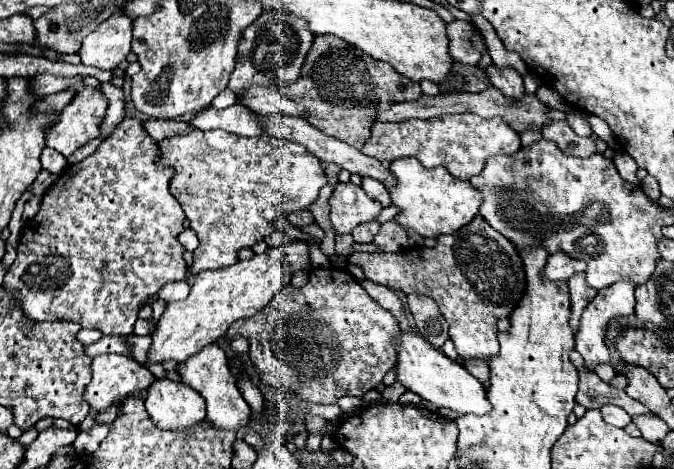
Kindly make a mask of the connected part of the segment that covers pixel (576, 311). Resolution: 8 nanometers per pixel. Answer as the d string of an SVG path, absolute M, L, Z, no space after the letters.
M584 272L572 276L568 280L568 286L570 286L570 300L572 300L572 320L570 320L570 324L572 324L574 330L578 330L580 316L582 316L586 304L590 304L594 300L596 292L594 292L594 288L590 288L586 284L586 274Z

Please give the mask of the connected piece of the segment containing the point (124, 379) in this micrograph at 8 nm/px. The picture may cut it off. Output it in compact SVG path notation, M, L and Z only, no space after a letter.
M114 354L96 356L92 362L92 382L86 386L84 398L96 412L104 412L110 404L140 390L146 390L154 380L156 380L154 374L148 368L140 366L136 360L132 360L130 356L114 356Z

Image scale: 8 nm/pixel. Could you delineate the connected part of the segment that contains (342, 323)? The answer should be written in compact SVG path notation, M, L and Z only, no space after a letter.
M316 268L310 272L306 286L282 288L256 316L234 322L228 330L228 336L248 338L250 358L264 384L276 386L312 404L336 404L342 396L362 398L368 390L374 390L382 382L390 368L394 368L394 338L400 334L398 328L398 320L378 302L374 302L350 276L350 272L336 268Z

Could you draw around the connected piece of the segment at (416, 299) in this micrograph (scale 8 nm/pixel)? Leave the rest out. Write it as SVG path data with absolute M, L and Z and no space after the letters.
M408 294L408 308L414 316L418 334L428 340L434 348L442 348L448 340L448 324L444 316L440 314L436 302L428 296L420 294Z

